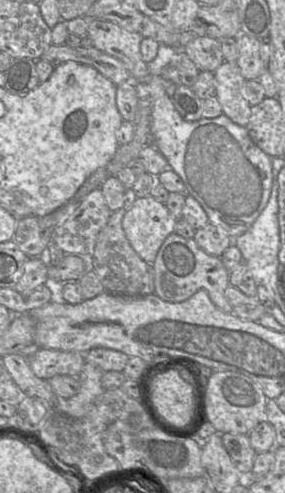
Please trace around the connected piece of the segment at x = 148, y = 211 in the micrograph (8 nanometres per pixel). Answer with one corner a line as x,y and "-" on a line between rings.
147,196
138,197
132,203
123,217
122,227
132,248
145,262
151,264
165,239
174,233
176,222
163,202

